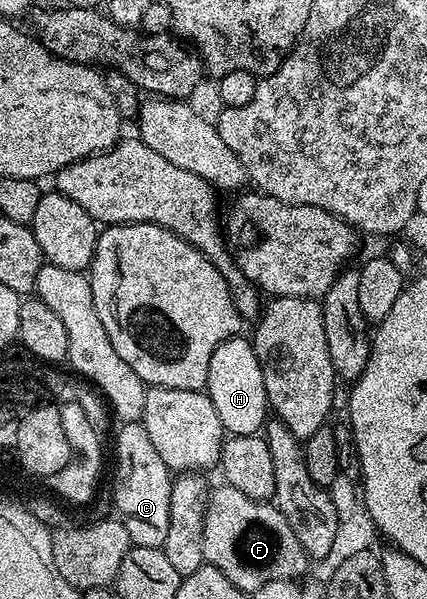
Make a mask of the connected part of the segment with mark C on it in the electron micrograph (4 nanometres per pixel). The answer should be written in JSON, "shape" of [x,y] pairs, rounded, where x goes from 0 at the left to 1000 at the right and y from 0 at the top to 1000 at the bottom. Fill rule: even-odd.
{"shape":[[[333,705],[290,706],[276,715],[279,728],[269,733],[269,808],[260,813],[260,833],[269,838],[267,858],[293,876],[309,908],[319,913],[379,913],[396,891],[396,836],[405,788],[377,770],[349,723],[340,723]]]}

